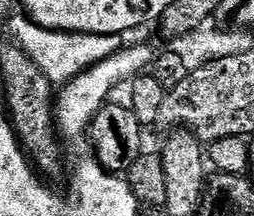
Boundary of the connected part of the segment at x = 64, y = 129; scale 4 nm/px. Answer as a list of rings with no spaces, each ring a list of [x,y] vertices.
[[[134,44],[123,46],[113,52],[108,58],[104,58],[98,64],[87,68],[85,72],[75,76],[73,80],[61,85],[56,96],[56,128],[63,141],[87,139],[90,124],[94,120],[94,113],[102,109],[102,105],[111,99],[110,91],[118,83],[129,81],[131,78],[145,73],[146,68],[154,60],[154,52],[146,44]]]

